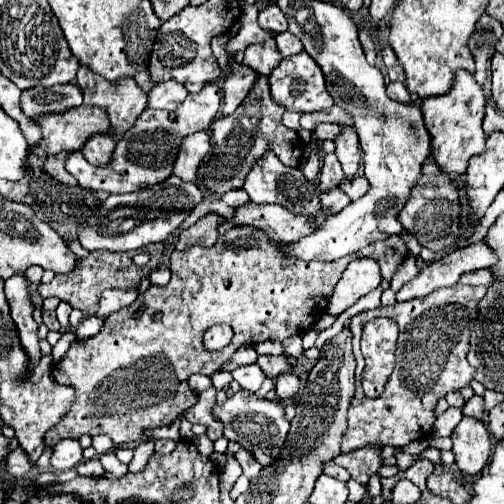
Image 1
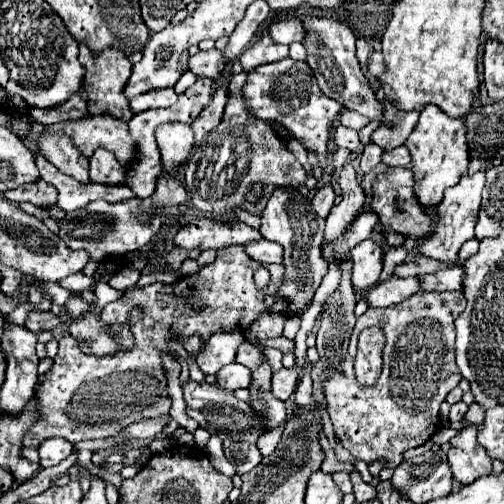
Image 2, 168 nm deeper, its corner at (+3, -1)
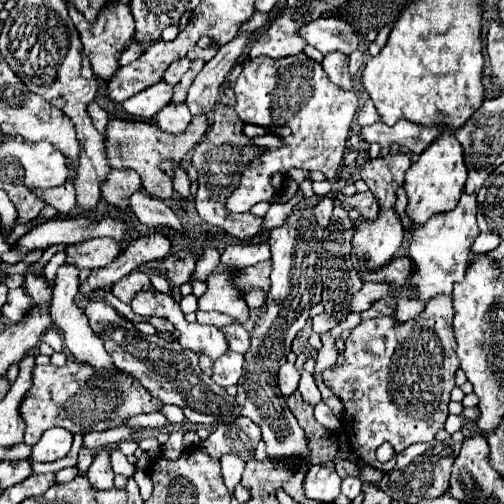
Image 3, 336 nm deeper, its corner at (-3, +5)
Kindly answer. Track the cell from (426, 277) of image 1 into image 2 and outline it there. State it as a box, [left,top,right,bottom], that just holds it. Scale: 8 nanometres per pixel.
[362,277,420,307]

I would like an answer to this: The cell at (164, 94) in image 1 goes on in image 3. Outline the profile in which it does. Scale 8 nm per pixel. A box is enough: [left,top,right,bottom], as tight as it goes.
[122,81,174,121]

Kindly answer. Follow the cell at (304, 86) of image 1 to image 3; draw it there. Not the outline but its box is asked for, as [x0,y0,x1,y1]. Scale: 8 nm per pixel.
[226,53,358,213]

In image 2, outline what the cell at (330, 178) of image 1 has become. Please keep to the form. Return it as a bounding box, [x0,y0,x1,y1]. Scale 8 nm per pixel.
[312,185,334,219]

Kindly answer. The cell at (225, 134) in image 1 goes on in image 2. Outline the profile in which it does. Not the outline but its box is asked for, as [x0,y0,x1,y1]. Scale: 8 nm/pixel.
[184,71,306,215]

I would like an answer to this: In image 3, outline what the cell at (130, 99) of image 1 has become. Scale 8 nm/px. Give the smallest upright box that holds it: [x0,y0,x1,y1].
[68,3,134,85]

